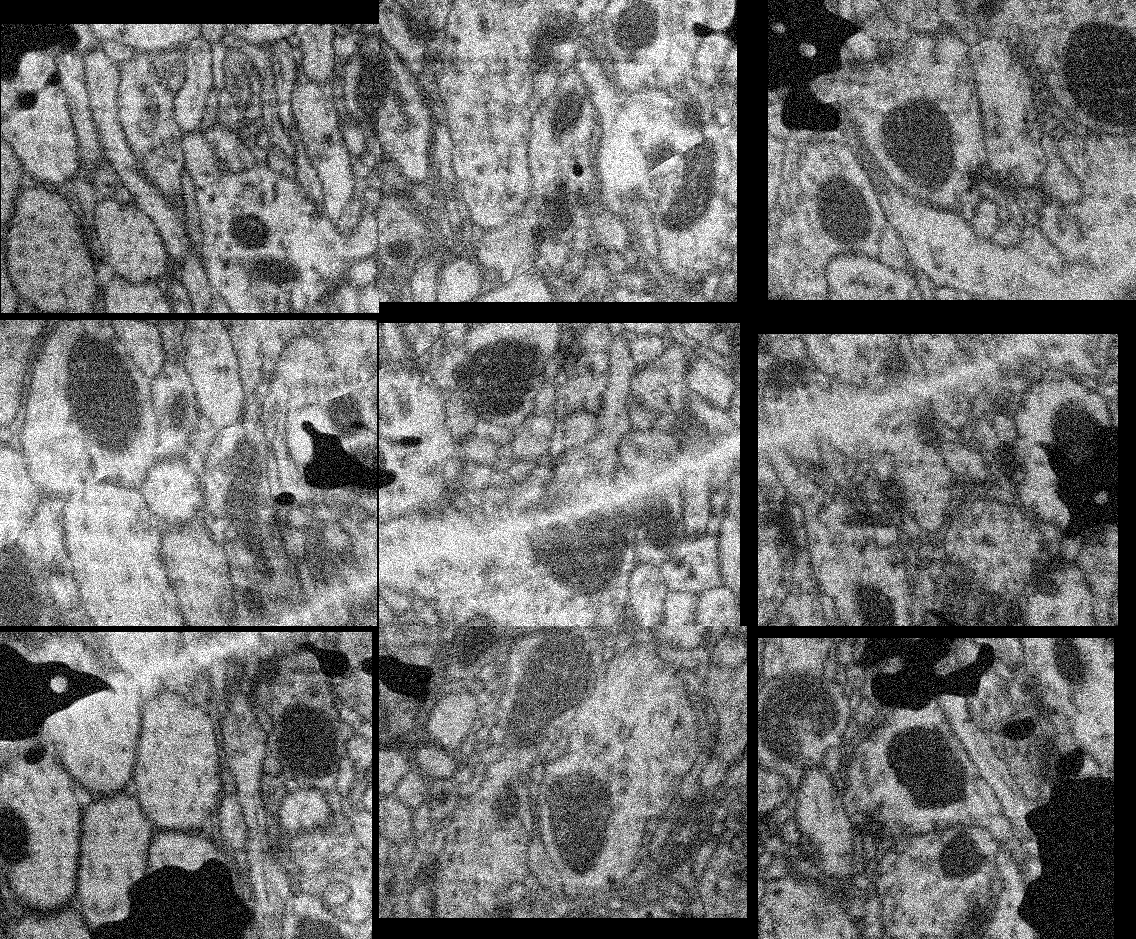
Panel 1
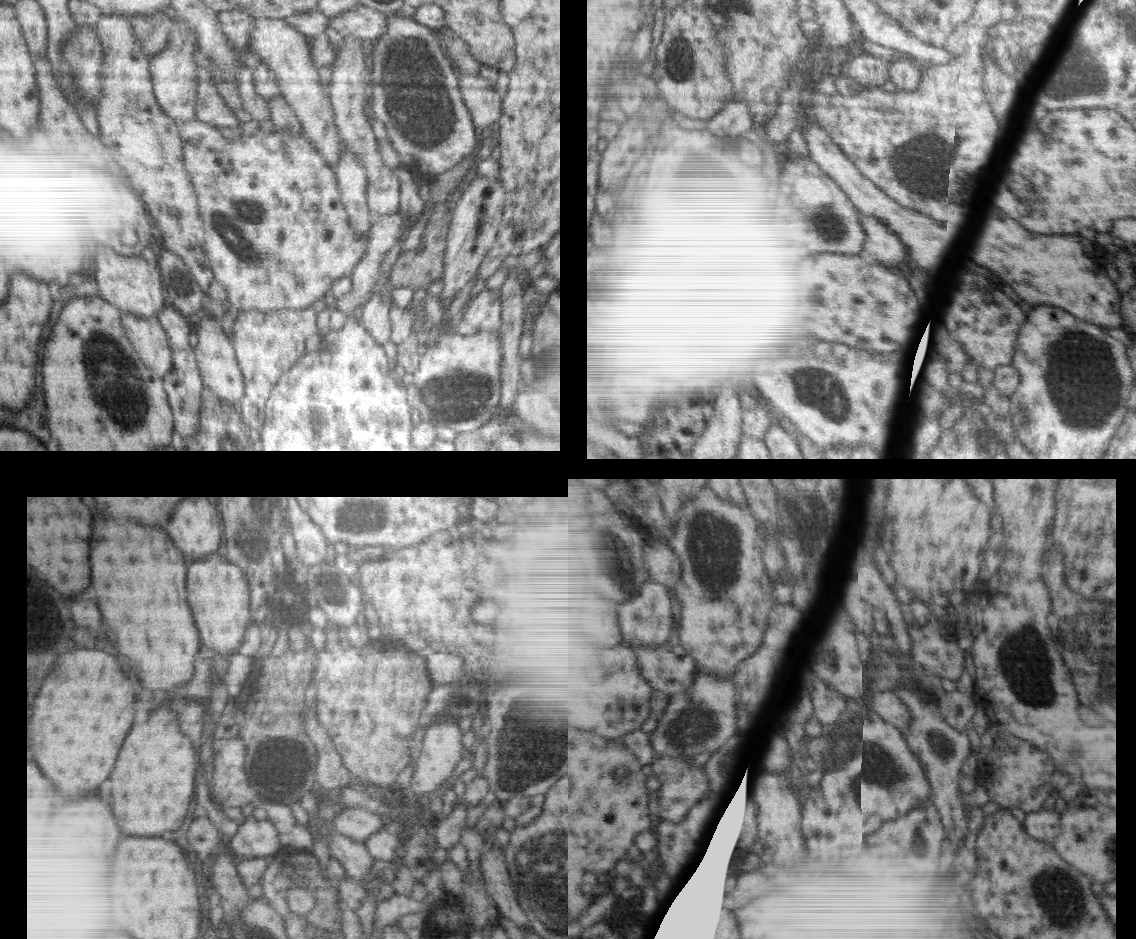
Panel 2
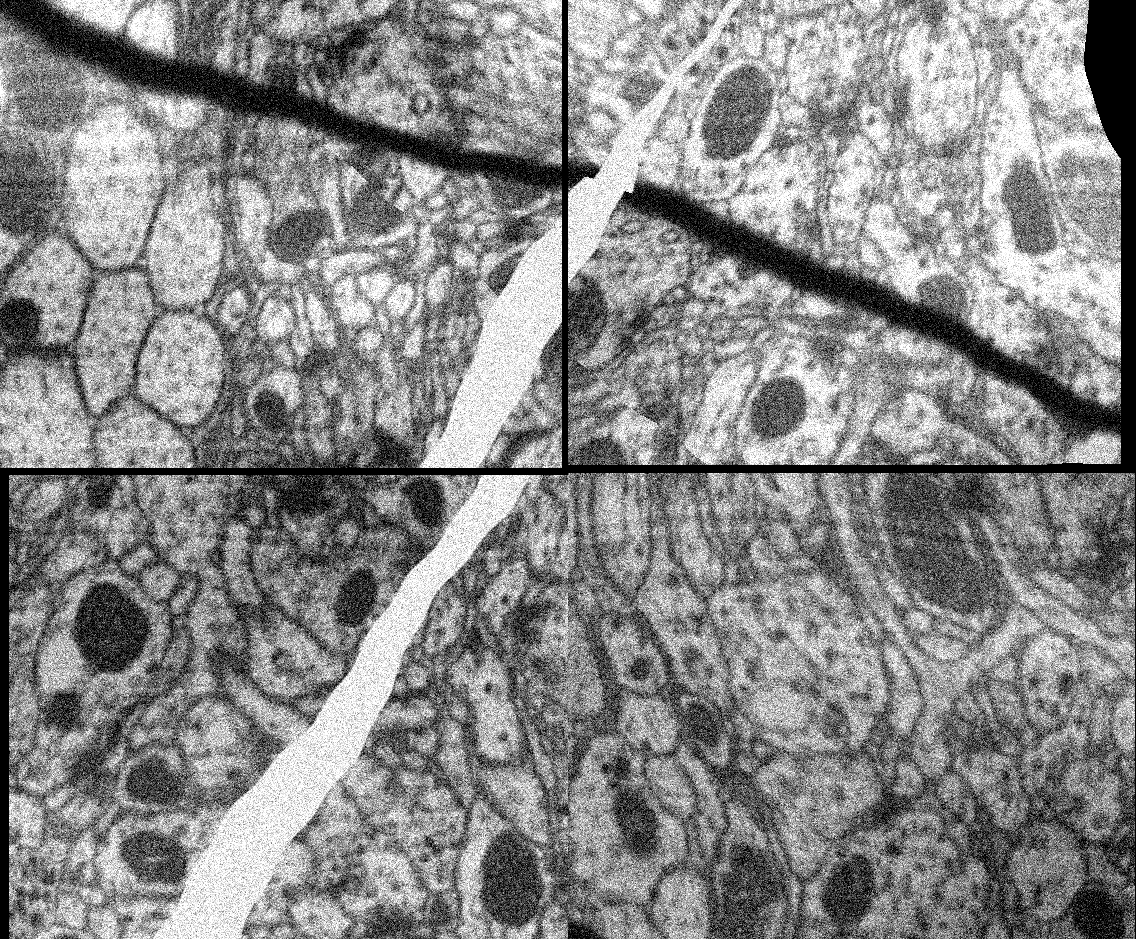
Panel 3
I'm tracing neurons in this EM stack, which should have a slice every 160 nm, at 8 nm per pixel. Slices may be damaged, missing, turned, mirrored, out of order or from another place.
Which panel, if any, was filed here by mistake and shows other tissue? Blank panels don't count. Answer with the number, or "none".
none

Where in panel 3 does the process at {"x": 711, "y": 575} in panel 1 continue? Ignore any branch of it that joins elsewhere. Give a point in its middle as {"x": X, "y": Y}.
{"x": 657, "y": 160}

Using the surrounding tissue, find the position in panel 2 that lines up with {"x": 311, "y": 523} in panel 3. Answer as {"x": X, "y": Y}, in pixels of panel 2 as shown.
{"x": 872, "y": 93}

